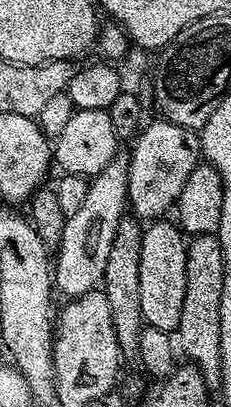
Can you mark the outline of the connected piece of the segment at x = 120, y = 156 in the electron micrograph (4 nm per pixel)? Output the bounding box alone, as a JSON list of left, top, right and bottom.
[54,153,128,299]

